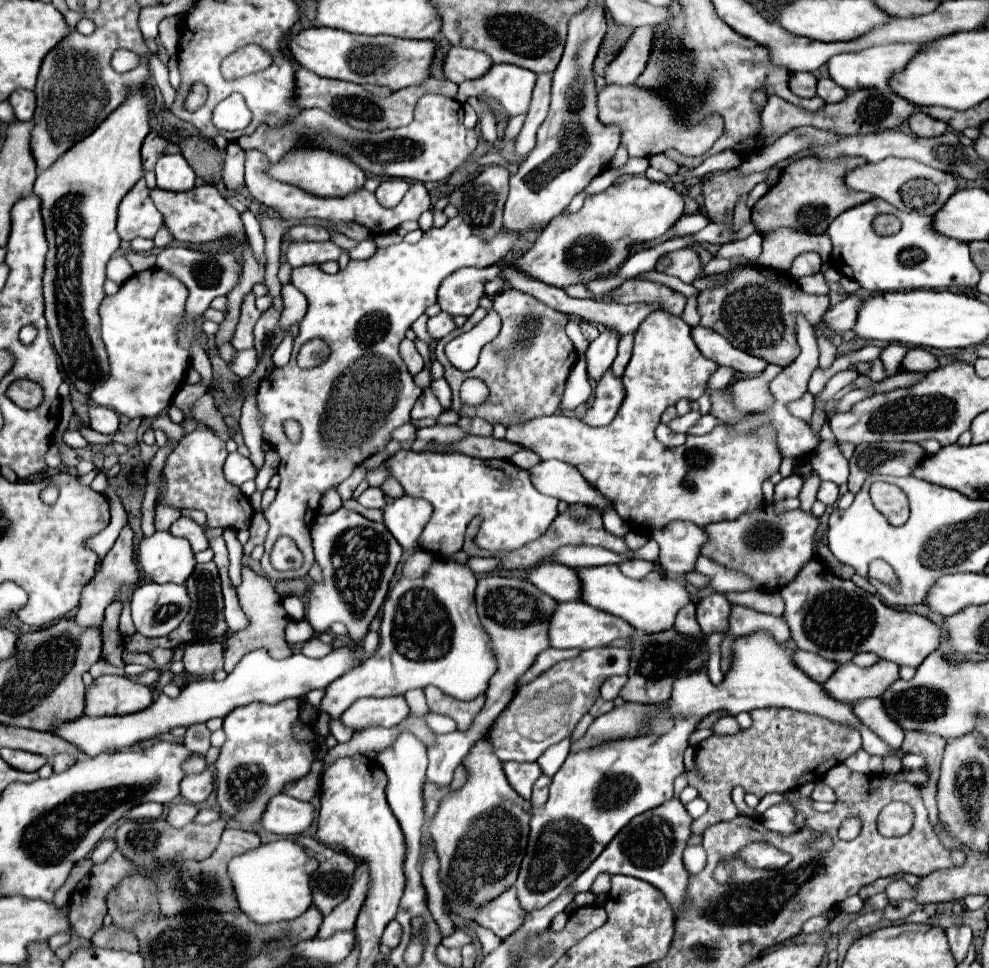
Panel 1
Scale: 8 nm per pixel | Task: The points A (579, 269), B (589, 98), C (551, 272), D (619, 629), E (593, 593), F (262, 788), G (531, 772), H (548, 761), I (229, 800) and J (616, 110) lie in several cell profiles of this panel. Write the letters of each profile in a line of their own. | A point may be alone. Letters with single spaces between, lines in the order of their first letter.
A C
B
D
E
F I
G
H
J

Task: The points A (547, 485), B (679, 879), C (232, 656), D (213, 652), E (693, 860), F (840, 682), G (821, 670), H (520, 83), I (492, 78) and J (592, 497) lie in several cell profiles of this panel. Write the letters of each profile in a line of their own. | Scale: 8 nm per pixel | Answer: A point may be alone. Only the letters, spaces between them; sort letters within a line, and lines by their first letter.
A J
B
C
D
E
F
G
H I

